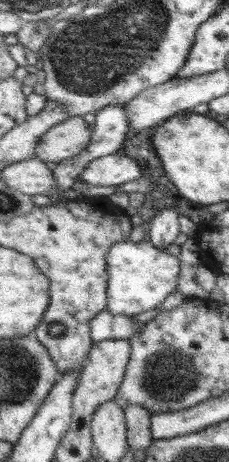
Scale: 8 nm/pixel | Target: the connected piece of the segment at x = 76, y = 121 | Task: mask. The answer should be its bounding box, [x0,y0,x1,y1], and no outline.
[36,116,92,162]

